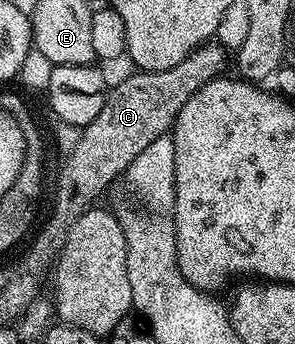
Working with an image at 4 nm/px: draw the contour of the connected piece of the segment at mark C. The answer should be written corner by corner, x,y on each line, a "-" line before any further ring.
206,42
194,50
189,57
169,70
157,71
134,71
133,75
123,79
114,89
106,93
102,110
98,117
82,129
77,143
66,153
66,158
59,178
57,180
57,192
53,210
47,220
45,228
47,234
43,242
44,246
50,248
53,254
58,253
65,245
65,238
70,232
71,226
75,224
86,208
92,207
96,200
118,176
122,177
131,162
135,160
152,142
162,139
177,120
178,112
186,105
202,86
207,82
218,79
224,72
225,48
218,42

